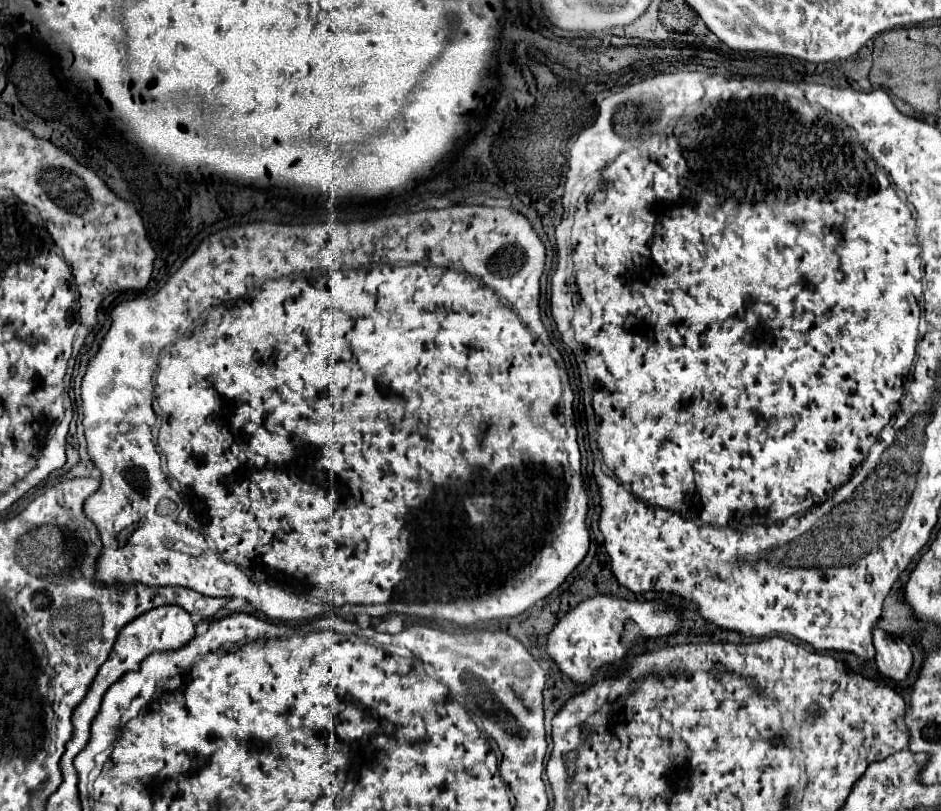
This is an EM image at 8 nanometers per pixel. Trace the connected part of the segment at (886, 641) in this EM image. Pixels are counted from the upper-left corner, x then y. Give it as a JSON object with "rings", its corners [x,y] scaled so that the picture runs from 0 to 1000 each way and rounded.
{"rings":[[[928,776],[928,795],[930,795],[930,818],[936,832],[960,840],[970,820],[970,808],[964,793],[957,788],[949,788],[938,776]]]}

